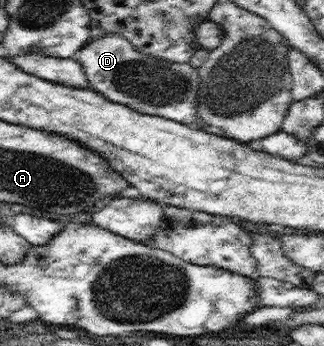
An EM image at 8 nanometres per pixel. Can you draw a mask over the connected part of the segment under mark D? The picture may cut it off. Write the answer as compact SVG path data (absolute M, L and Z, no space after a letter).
M108 33L90 40L76 53L75 58L82 65L93 90L109 101L144 114L155 114L208 130L209 125L204 125L197 115L201 79L198 70L190 62L171 63L141 53L124 35L118 33Z

